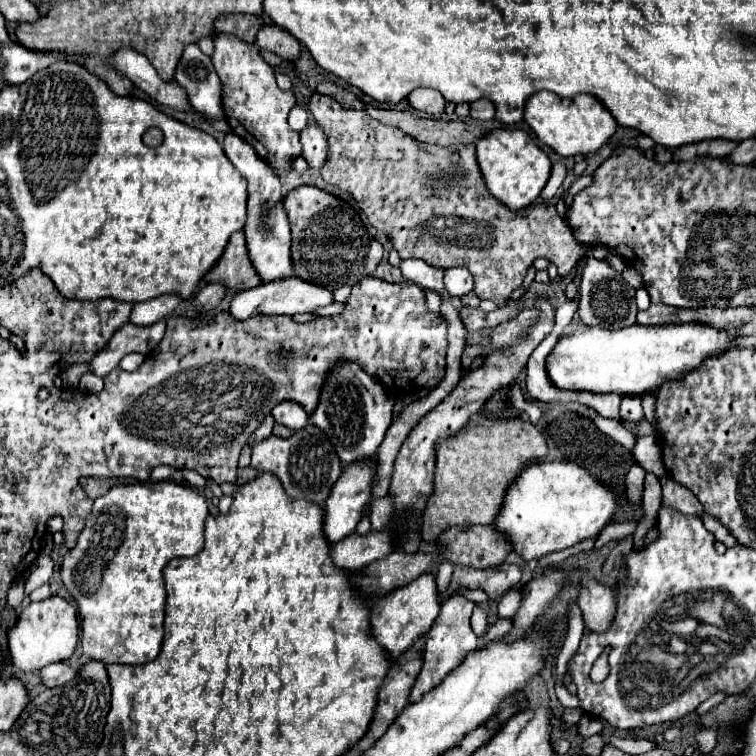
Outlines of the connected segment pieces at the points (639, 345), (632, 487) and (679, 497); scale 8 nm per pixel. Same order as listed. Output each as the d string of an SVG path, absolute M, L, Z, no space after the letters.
M701 322L669 326L633 324L621 330L583 328L571 336L559 338L547 356L547 374L551 382L563 390L641 396L649 390L659 390L663 382L685 378L707 358L735 348L737 338L739 336L731 336L727 330L717 330Z
M634 463L630 467L626 475L624 486L627 492L627 498L635 506L639 506L642 501L645 475L646 472L637 463Z
M669 474L661 476L661 486L663 486L663 502L661 502L661 508L663 506L671 506L673 510L681 510L681 514L685 516L697 516L701 518L701 514L705 514L703 510L703 504L693 496L691 490L685 490L681 484L677 484Z

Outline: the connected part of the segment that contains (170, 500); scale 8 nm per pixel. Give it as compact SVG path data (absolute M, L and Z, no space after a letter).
M145 482L145 484L127 484L127 486L113 486L105 496L97 498L93 504L93 512L89 514L83 534L79 536L79 542L73 550L69 550L63 556L63 566L61 566L61 580L67 588L67 592L71 594L71 598L77 602L79 608L79 616L81 616L81 648L83 652L97 662L103 664L147 664L153 662L159 652L161 652L161 642L163 642L163 606L165 606L165 586L163 586L163 578L161 578L161 570L165 568L165 564L173 558L179 556L193 556L201 550L203 546L203 524L207 518L209 510L207 510L207 500L195 492L195 488L191 486L183 486L183 484L175 484L175 482Z

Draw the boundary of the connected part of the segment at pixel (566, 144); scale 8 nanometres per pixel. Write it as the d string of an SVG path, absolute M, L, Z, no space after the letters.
M535 92L525 104L525 120L537 134L539 142L551 146L559 156L577 156L599 150L617 130L617 120L593 94L561 98L553 92Z

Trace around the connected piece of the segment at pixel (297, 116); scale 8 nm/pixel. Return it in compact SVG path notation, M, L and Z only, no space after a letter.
M295 106L291 112L289 112L289 126L295 130L295 132L301 132L305 126L307 126L307 110L301 108L301 106Z

